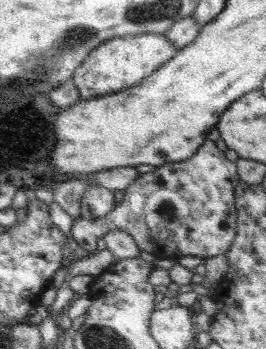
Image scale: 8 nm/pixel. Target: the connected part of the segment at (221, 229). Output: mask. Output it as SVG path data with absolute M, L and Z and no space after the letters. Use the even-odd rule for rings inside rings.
M208 139L189 159L166 163L154 171L142 173L108 215L88 220L81 216L74 224L72 235L82 249L92 251L96 249L96 237L103 238L112 230L124 230L144 252L168 256L168 260L176 263L184 256L207 260L227 254L238 234L236 187L240 181L236 162L228 160L215 142ZM162 190L178 192L182 200L188 202L188 222L172 222L170 216L164 214L162 204L152 204L152 194L162 194Z

